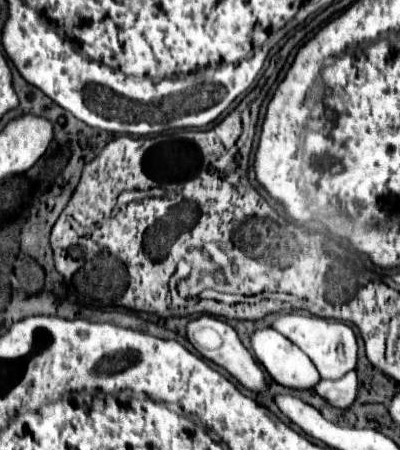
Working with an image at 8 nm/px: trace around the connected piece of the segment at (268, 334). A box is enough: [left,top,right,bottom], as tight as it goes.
[249,327,319,389]

